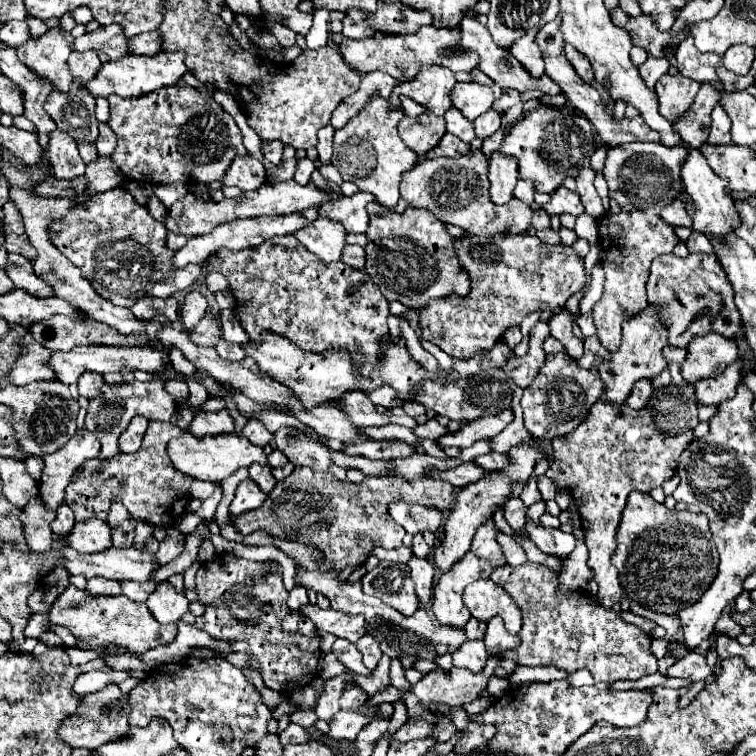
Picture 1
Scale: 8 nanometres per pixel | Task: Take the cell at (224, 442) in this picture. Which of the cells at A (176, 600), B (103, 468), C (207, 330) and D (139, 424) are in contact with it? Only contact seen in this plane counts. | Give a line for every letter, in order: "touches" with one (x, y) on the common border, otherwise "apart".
A: apart
B: touches (170, 457)
C: apart
D: apart

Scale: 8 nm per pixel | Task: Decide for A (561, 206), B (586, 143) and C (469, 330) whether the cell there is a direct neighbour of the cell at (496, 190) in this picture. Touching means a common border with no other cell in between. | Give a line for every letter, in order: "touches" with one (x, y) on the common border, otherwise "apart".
A: apart
B: touches (515, 157)
C: apart

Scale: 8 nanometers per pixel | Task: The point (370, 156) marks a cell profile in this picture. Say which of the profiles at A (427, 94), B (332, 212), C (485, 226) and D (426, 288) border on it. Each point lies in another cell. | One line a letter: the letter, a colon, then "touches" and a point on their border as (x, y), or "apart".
A: apart
B: touches (369, 193)
C: touches (404, 173)
D: touches (383, 205)

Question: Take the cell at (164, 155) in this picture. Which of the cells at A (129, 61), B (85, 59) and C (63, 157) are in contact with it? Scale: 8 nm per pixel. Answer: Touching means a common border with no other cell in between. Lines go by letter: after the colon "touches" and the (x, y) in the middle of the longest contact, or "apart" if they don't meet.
A: touches (143, 94)
B: apart
C: apart

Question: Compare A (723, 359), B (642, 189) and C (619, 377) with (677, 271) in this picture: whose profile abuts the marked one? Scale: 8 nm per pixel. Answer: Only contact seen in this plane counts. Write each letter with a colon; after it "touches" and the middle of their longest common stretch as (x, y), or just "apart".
A: touches (717, 333)
B: touches (650, 271)
C: touches (665, 318)

